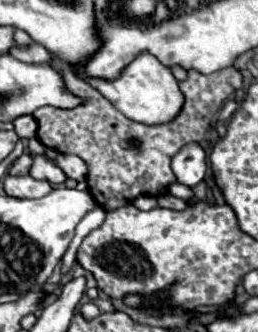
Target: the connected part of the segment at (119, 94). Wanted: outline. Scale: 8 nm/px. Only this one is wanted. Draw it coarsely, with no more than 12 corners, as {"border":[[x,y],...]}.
{"border":[[139,54],[115,82],[87,78],[127,118],[167,124],[179,82]]}

